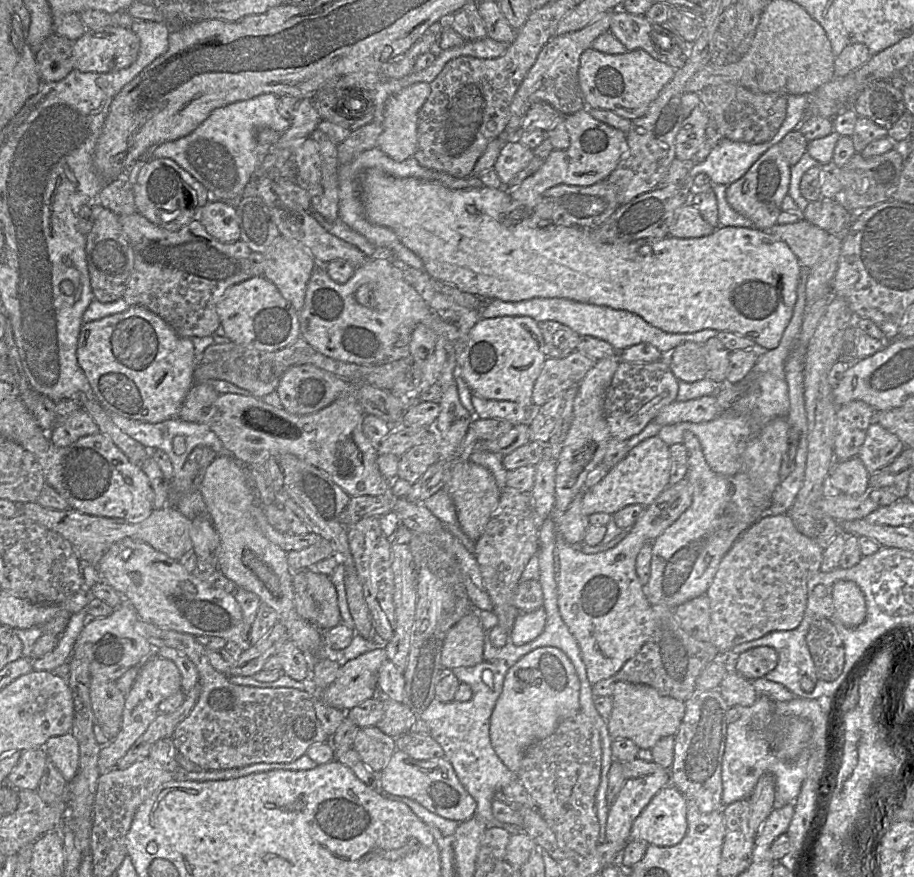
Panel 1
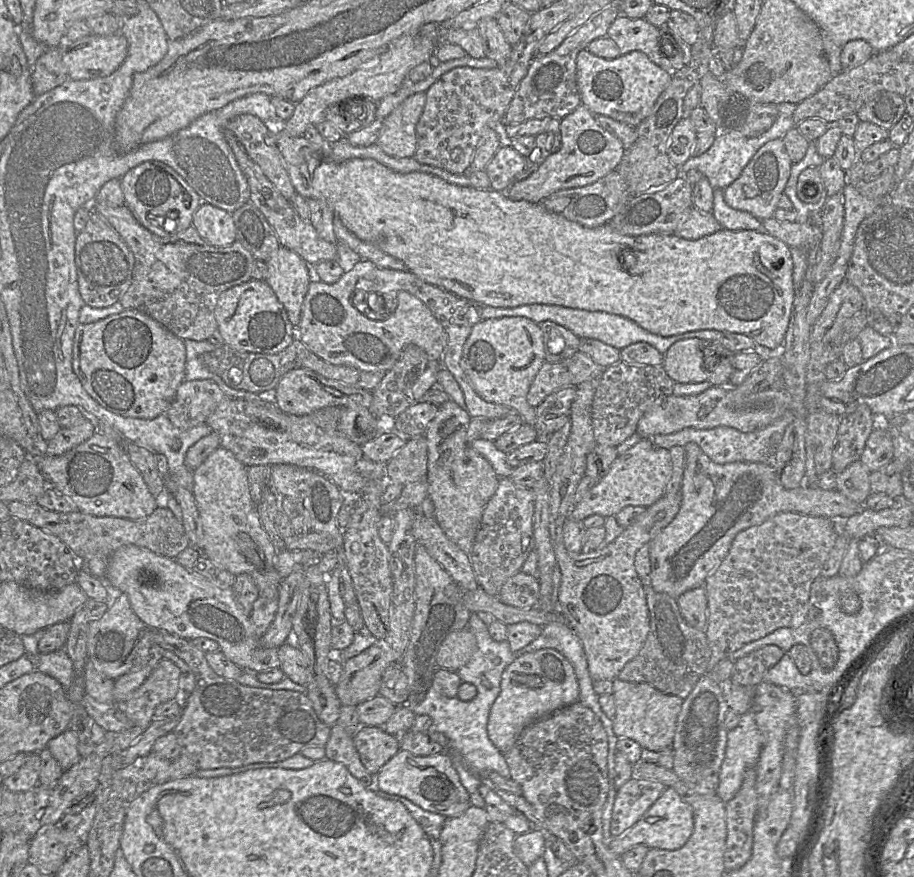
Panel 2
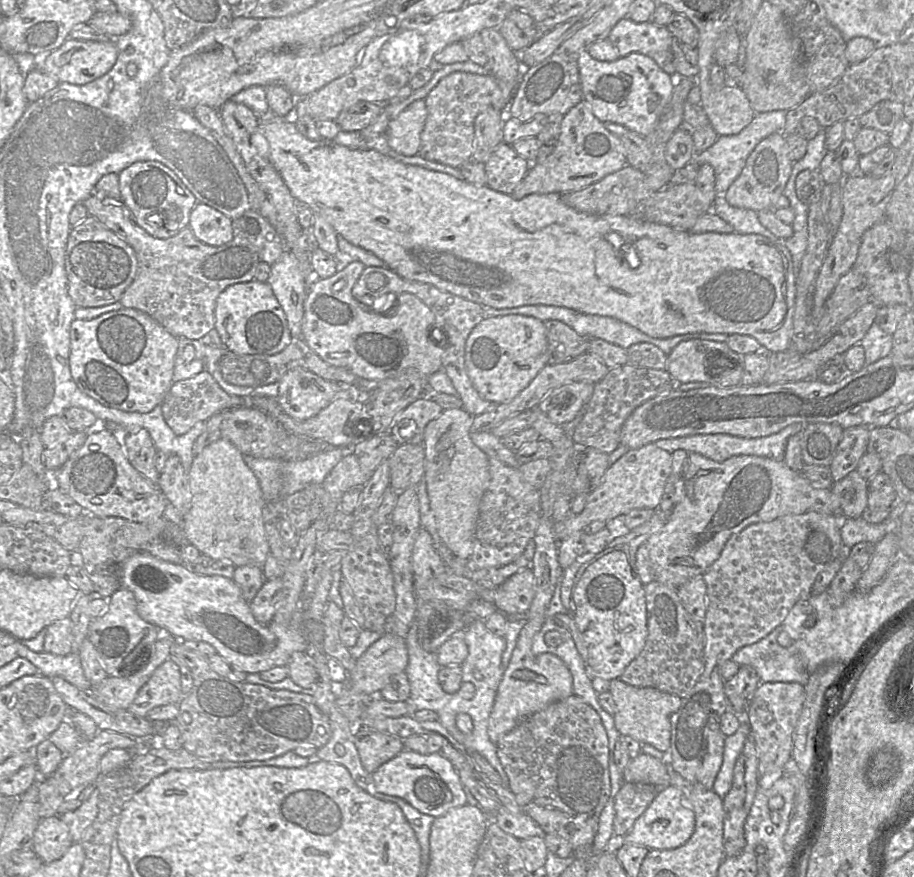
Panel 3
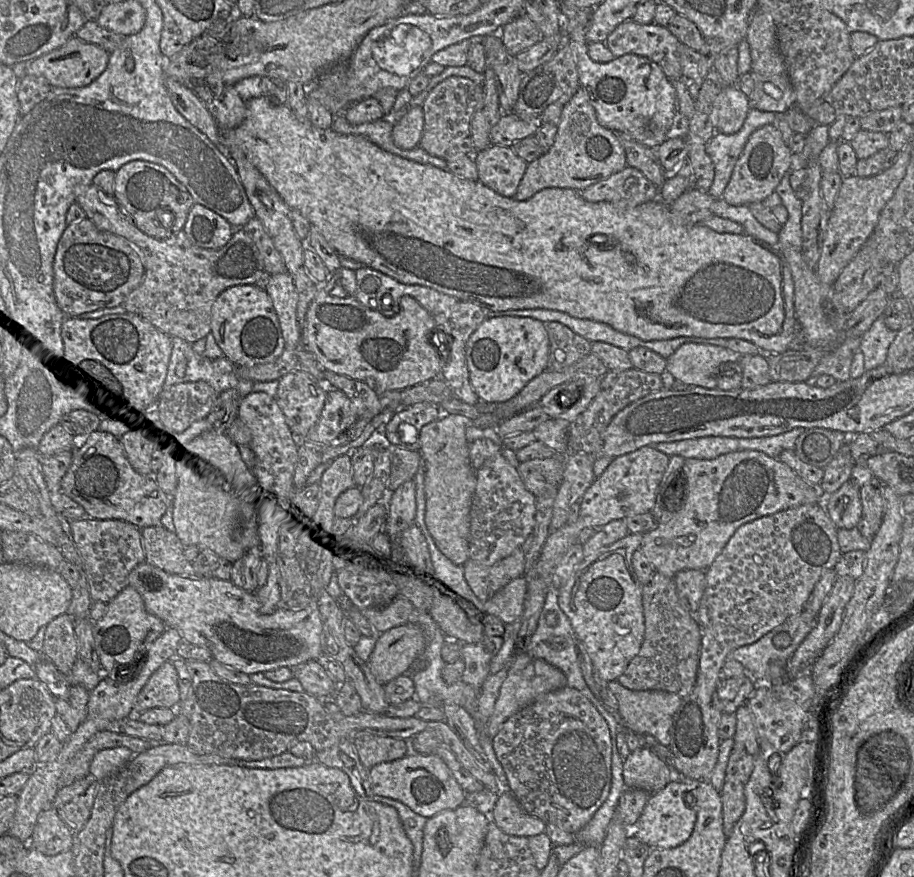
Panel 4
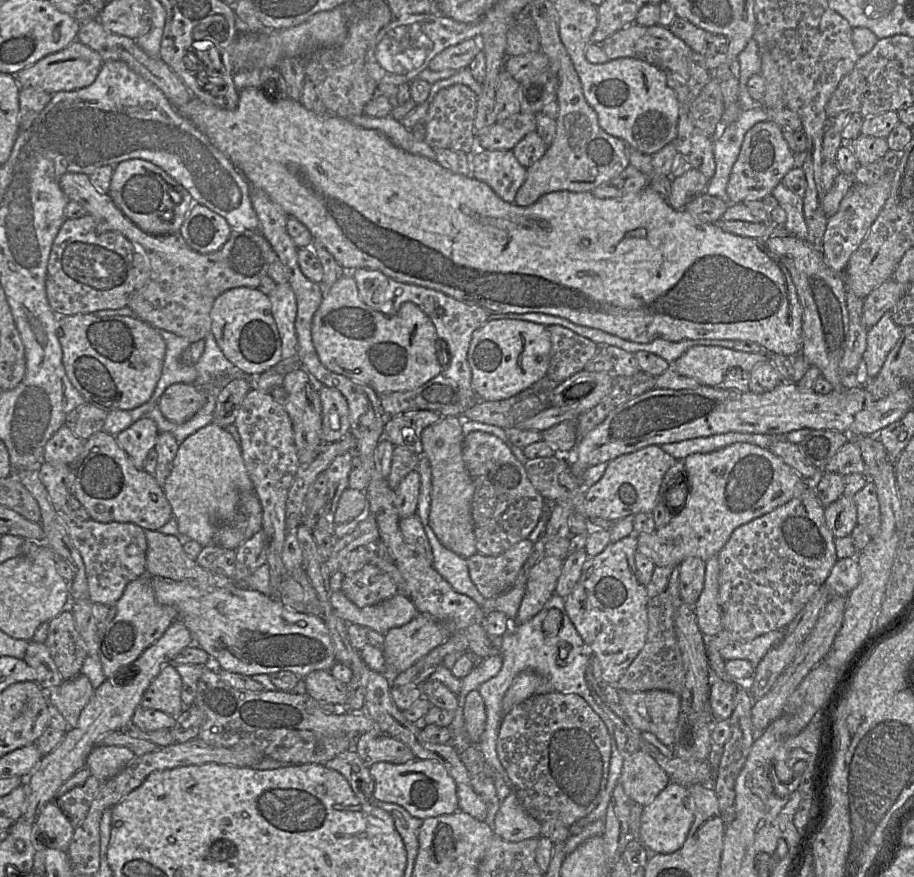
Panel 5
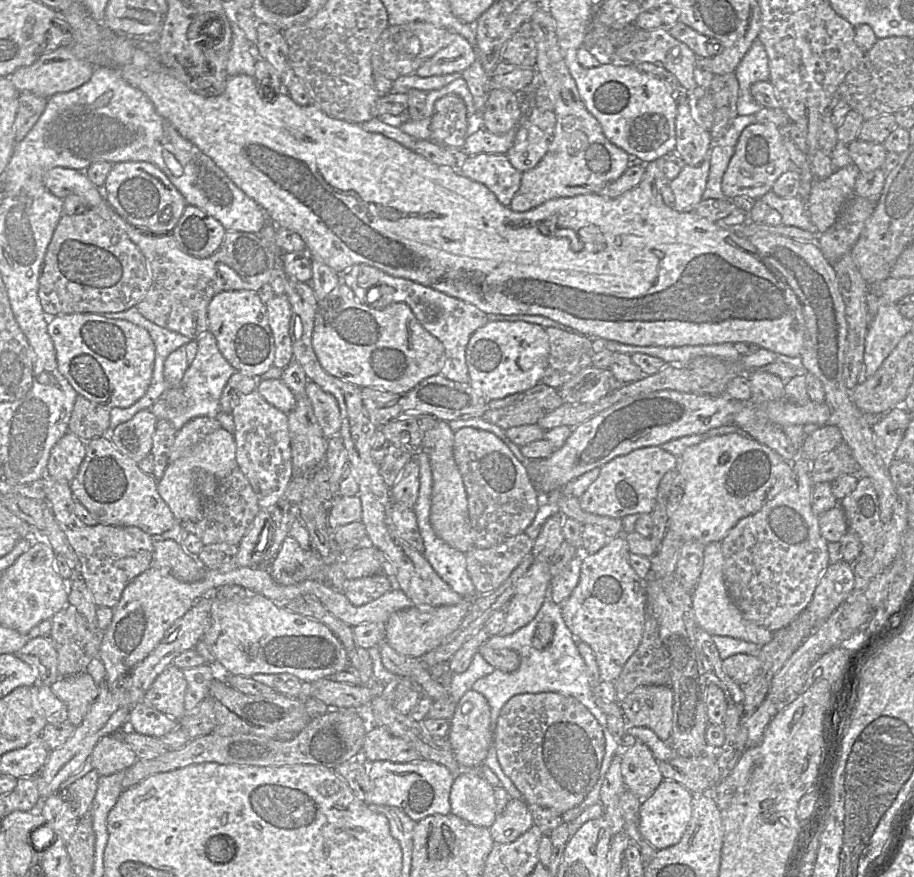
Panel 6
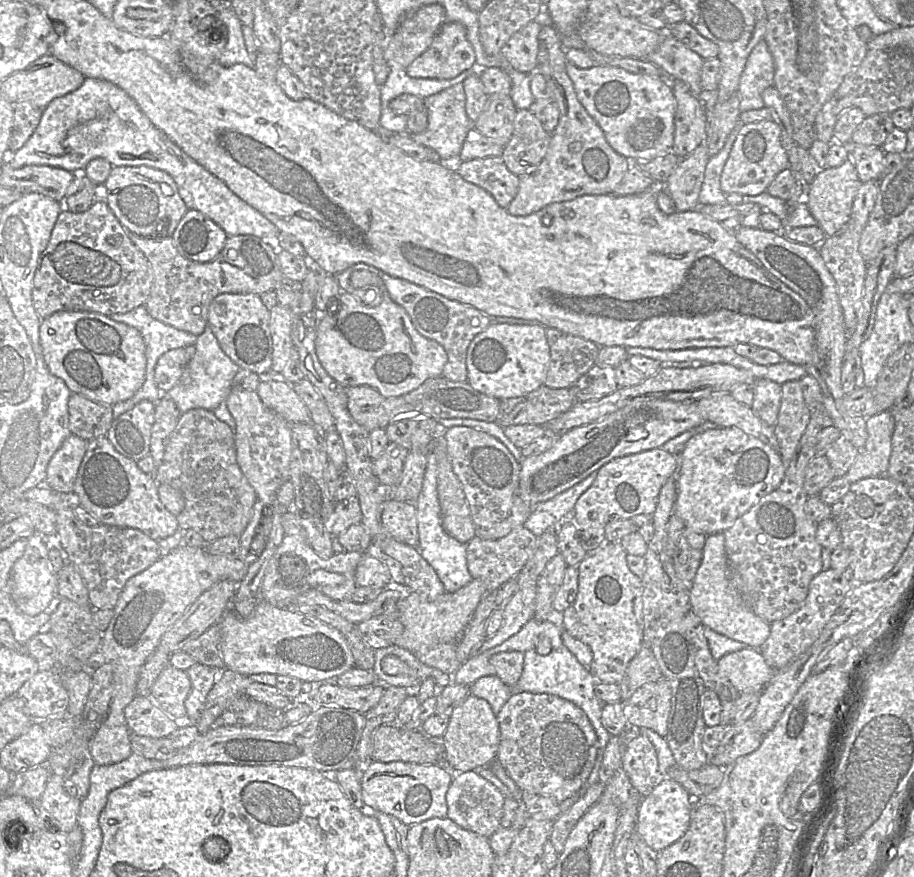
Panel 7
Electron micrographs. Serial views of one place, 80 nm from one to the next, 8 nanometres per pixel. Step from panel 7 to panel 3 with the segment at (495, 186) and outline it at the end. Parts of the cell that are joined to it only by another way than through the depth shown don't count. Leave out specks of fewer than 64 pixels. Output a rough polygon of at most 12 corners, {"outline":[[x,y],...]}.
{"outline":[[501,143],[484,166],[486,185],[510,195],[531,162]]}

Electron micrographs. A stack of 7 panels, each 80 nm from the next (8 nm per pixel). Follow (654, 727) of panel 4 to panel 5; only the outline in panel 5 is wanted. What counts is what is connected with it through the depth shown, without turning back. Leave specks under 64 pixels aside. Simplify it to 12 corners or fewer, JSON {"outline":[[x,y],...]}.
{"outline":[[619,691],[636,728],[673,745],[681,713],[678,694]]}

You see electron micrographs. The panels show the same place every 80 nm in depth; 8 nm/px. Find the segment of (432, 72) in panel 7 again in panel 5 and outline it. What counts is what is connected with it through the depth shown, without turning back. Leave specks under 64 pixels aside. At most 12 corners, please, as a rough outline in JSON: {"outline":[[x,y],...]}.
{"outline":[[478,39],[449,46],[431,59],[432,71],[467,68]]}

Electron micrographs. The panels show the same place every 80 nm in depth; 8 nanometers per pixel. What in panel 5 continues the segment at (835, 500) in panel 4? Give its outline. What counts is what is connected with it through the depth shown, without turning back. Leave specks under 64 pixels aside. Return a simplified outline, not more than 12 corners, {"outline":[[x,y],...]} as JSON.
{"outline":[[843,494],[825,507],[824,518],[835,538],[857,525],[853,498]]}

